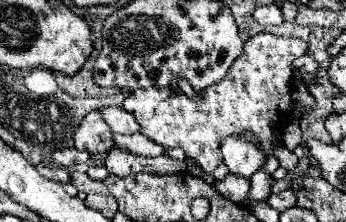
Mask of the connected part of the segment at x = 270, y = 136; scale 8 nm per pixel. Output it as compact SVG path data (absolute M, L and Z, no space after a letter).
M262 32L246 40L244 54L238 56L238 60L234 60L234 64L230 66L230 70L220 82L202 90L198 100L188 98L184 92L174 92L170 86L140 88L140 90L134 90L124 100L124 110L136 116L138 124L142 126L144 136L148 136L150 140L166 148L182 148L186 156L194 158L202 166L202 170L208 174L212 174L214 168L220 164L222 140L228 136L242 136L244 132L252 132L256 136L264 156L276 156L280 166L284 166L286 170L294 170L298 166L298 156L290 152L286 146L276 146L276 140L280 138L282 128L292 118L292 110L294 110L294 100L290 98L292 82L294 82L294 60L306 54L308 50L310 50L310 44L300 38L288 38L288 36L276 36L276 34Z

